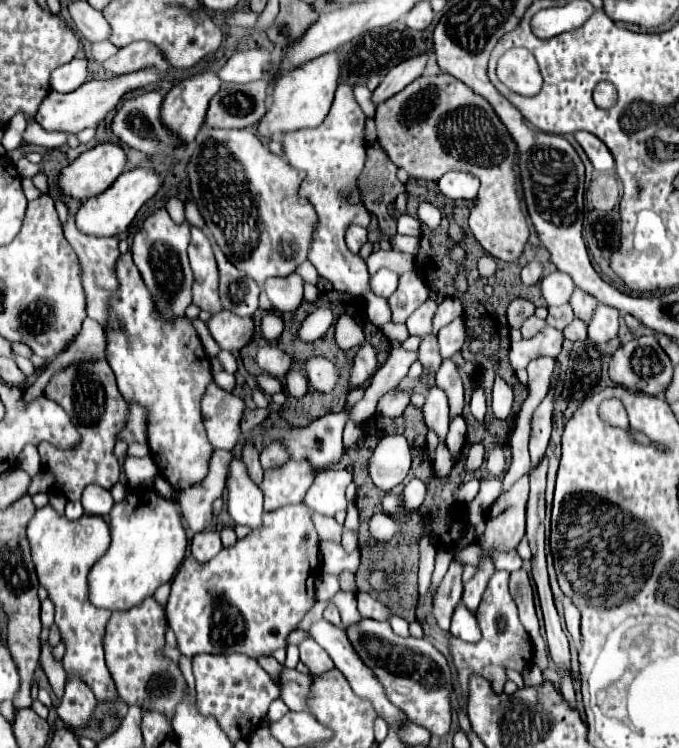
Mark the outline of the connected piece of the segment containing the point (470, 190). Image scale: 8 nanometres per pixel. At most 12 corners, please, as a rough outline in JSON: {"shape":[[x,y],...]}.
{"shape":[[448,172],[438,180],[450,200],[472,200],[478,178],[468,172]]}

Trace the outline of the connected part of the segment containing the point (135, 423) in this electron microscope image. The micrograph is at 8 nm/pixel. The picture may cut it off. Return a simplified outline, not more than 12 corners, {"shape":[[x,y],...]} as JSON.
{"shape":[[128,402],[128,418],[118,440],[146,444],[148,418],[144,406]]}

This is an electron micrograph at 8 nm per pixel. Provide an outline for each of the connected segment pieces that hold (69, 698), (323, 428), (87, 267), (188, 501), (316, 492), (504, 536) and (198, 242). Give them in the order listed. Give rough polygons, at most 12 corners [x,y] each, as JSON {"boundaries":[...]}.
{"boundaries":[[[78,674],[66,678],[56,712],[72,728],[94,720],[92,690]],[[342,412],[304,428],[268,428],[294,460],[342,460]],[[68,212],[64,236],[74,248],[86,314],[106,324],[116,290],[118,240],[82,234]],[[214,450],[206,478],[178,490],[182,518],[194,532],[212,520],[232,452]],[[322,470],[304,504],[334,516],[346,508],[352,472]],[[528,476],[500,494],[480,544],[514,550],[524,538]],[[200,228],[188,246],[194,304],[220,312],[218,270]]]}

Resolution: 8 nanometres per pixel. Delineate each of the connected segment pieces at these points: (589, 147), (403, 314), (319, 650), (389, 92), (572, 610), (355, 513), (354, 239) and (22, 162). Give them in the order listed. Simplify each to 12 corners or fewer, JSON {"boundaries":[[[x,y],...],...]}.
{"boundaries":[[[588,132],[574,138],[594,170],[612,172],[614,158],[602,140]],[[416,272],[400,276],[388,298],[392,322],[428,300],[430,288]],[[312,638],[298,644],[300,660],[312,674],[334,668],[334,662]],[[418,54],[394,66],[372,92],[378,106],[416,80],[428,60]],[[568,598],[563,601],[564,620],[570,636],[580,641],[581,614]],[[348,502],[344,526],[359,534],[359,510]],[[352,224],[346,230],[348,250],[358,254],[366,242],[366,228]],[[26,158],[16,162],[22,178],[34,178],[40,168]]]}

